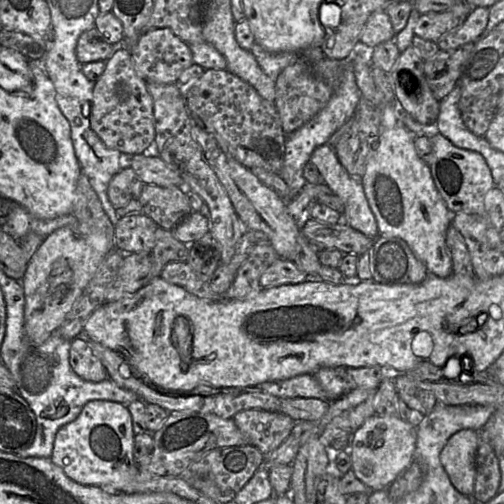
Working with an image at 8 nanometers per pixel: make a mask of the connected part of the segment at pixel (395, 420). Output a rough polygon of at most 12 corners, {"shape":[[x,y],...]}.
{"shape":[[374,414],[351,435],[351,470],[386,489],[414,460],[416,428]]}

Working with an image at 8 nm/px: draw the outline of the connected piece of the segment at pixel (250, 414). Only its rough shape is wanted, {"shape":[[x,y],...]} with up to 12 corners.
{"shape":[[241,410],[236,426],[264,455],[296,421],[282,412]]}

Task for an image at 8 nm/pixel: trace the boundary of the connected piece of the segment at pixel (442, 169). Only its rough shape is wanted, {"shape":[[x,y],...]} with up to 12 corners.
{"shape":[[437,133],[428,164],[450,213],[486,216],[484,157]]}

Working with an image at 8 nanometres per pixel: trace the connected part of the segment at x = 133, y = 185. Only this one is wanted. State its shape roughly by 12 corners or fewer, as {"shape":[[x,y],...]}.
{"shape":[[131,167],[110,180],[115,208],[139,198],[144,185]]}

